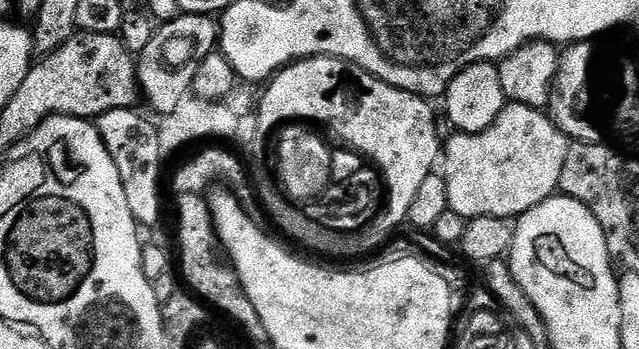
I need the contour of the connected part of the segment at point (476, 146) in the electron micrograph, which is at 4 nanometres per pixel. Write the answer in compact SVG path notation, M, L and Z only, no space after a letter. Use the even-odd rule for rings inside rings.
M508 103L501 110L497 122L489 126L489 130L481 130L477 134L460 132L452 137L452 140L448 144L446 141L445 144L445 175L449 186L450 211L461 214L467 220L478 216L496 216L506 220L521 217L533 206L556 195L569 140L550 115L544 114L540 109Z

